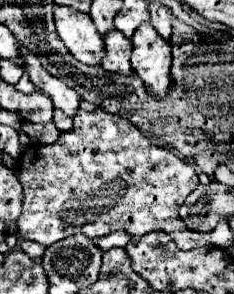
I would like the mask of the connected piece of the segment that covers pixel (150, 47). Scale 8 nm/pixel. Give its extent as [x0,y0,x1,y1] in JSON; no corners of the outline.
[132,23,172,97]

